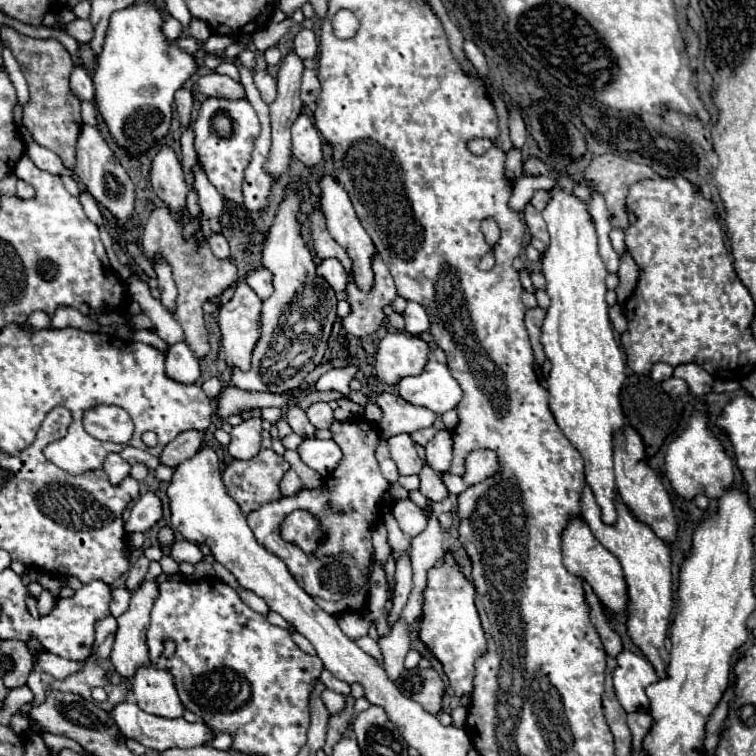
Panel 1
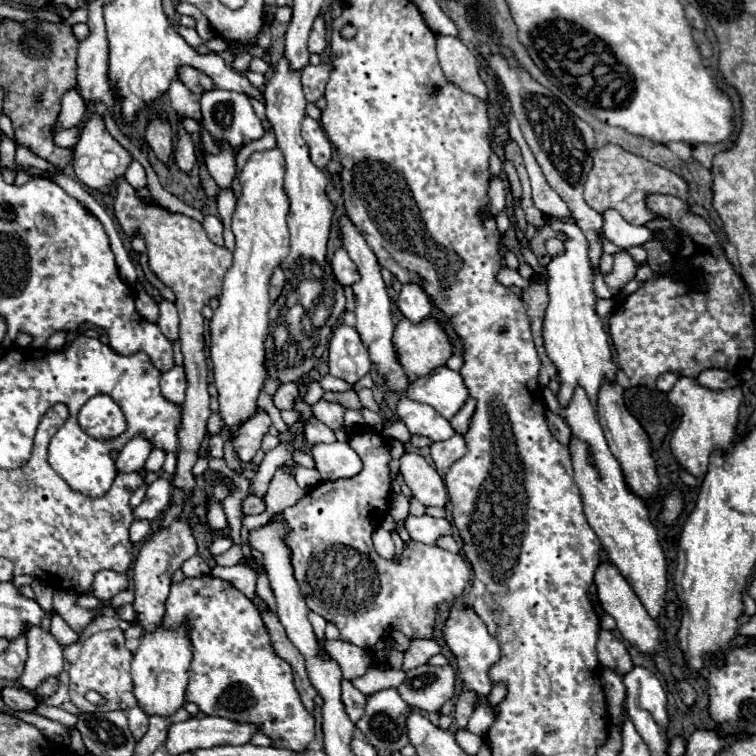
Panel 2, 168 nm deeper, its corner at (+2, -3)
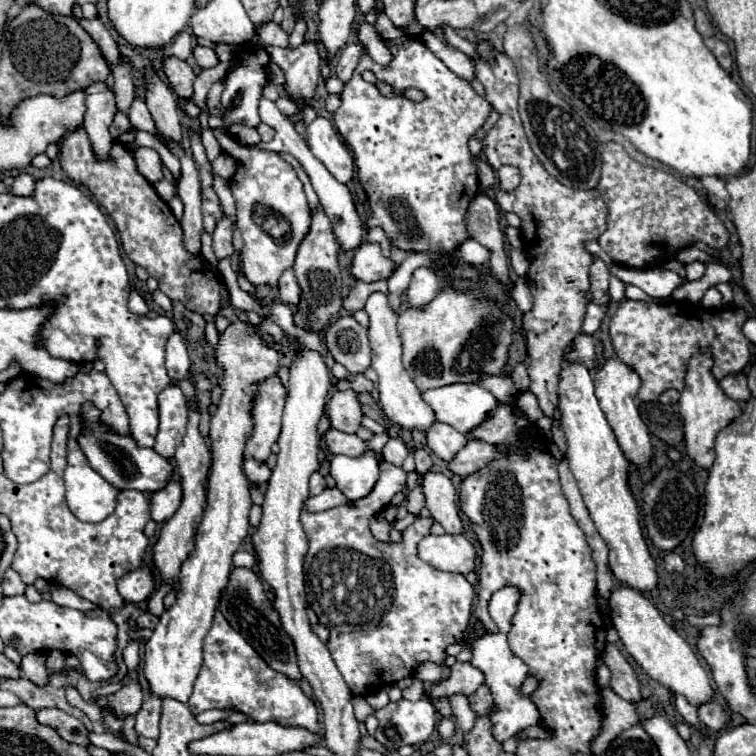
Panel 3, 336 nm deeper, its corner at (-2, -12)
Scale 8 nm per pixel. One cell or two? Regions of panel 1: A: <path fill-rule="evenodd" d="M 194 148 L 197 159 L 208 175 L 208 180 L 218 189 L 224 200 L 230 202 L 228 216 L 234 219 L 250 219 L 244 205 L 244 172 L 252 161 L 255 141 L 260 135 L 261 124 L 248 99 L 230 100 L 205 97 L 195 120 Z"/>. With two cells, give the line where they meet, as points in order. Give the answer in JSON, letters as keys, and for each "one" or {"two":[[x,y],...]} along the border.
{"A":"one"}

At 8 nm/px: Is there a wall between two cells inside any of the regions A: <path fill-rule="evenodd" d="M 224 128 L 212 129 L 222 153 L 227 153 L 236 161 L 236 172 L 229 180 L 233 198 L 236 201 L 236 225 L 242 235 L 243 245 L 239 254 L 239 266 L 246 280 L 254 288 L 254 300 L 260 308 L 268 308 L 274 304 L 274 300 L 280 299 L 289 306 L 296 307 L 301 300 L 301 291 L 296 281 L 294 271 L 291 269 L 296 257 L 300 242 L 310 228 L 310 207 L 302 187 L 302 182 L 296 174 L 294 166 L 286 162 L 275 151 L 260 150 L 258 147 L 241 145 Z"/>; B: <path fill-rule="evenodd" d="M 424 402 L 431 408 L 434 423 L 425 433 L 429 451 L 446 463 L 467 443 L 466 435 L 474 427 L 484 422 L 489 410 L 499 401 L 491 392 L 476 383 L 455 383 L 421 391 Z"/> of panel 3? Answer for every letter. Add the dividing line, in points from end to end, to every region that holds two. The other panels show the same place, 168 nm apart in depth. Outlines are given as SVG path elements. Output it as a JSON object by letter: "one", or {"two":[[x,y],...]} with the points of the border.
{"A":{"two":[[290,269],[286,269],[279,276],[277,297]]},"B":{"two":[[435,421],[451,425],[464,434]]}}

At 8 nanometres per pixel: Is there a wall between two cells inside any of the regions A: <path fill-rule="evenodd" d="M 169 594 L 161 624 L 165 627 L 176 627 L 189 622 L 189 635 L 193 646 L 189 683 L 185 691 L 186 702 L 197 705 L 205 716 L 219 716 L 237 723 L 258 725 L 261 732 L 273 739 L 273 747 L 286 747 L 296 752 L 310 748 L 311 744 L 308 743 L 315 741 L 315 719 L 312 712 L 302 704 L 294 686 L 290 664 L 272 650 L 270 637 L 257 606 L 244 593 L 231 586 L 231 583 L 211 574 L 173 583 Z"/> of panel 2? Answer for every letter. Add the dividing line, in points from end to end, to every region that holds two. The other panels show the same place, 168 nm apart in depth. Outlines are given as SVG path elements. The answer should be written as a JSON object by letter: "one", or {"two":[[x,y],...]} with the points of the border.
{"A":"one"}

